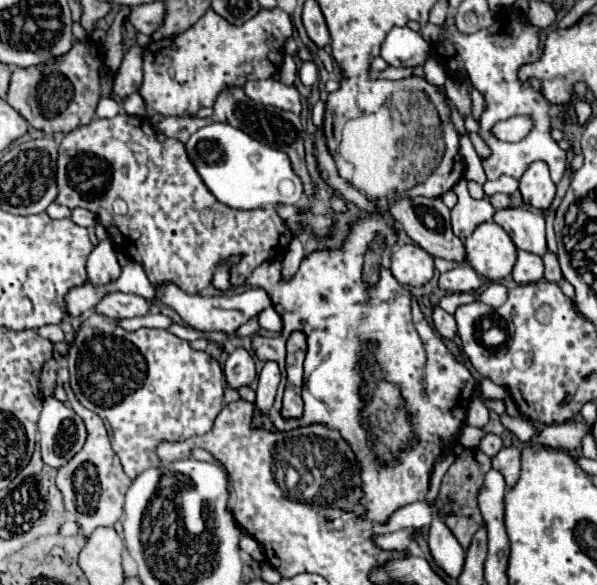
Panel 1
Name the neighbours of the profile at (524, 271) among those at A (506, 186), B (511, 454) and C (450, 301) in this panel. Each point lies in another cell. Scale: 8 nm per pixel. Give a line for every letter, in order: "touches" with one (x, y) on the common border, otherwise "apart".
A: apart
B: apart
C: apart

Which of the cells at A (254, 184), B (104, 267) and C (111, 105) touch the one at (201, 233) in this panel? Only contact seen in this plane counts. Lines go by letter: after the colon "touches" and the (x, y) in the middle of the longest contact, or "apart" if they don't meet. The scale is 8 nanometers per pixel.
A: touches (213, 194)
B: touches (113, 244)
C: touches (108, 117)

